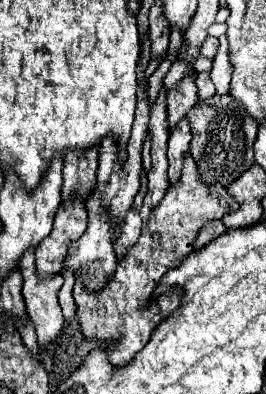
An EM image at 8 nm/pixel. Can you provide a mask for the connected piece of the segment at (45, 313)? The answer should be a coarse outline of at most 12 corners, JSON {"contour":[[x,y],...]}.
{"contour":[[34,248],[18,262],[22,296],[38,344],[56,340],[64,316],[58,304],[62,274],[40,278]]}

